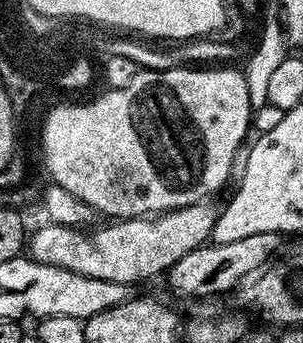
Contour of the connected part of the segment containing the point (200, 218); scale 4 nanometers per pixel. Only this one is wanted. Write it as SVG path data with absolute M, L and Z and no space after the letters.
M212 201L196 202L178 210L167 210L156 216L144 218L127 218L105 224L102 230L94 234L85 234L84 229L71 226L44 224L37 231L30 233L27 238L27 254L36 262L51 264L59 268L67 268L71 272L79 272L83 276L95 276L95 280L115 280L119 284L138 284L153 278L156 274L164 275L175 264L175 260L187 256L195 248L206 245L212 239L213 229L217 223L218 207L213 207Z

